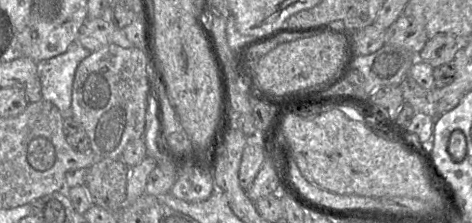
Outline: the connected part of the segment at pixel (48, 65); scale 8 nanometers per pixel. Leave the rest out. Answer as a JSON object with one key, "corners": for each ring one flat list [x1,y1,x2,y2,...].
{"corners":[[78,42,72,43,66,52,38,62,38,78,42,96,64,114,71,114,72,88,78,65,91,54]]}

